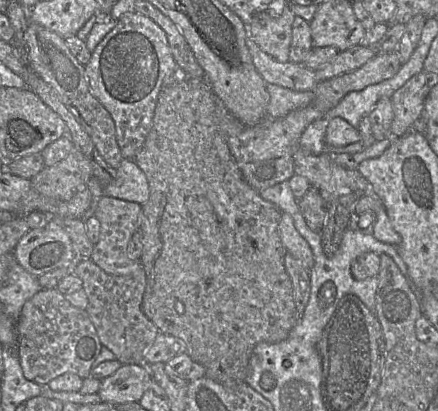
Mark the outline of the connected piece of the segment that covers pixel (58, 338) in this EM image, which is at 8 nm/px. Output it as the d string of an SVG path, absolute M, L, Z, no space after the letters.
M51 288L40 290L23 305L16 323L16 346L24 377L47 385L65 373L90 377L103 345L87 311L73 306L57 288Z

